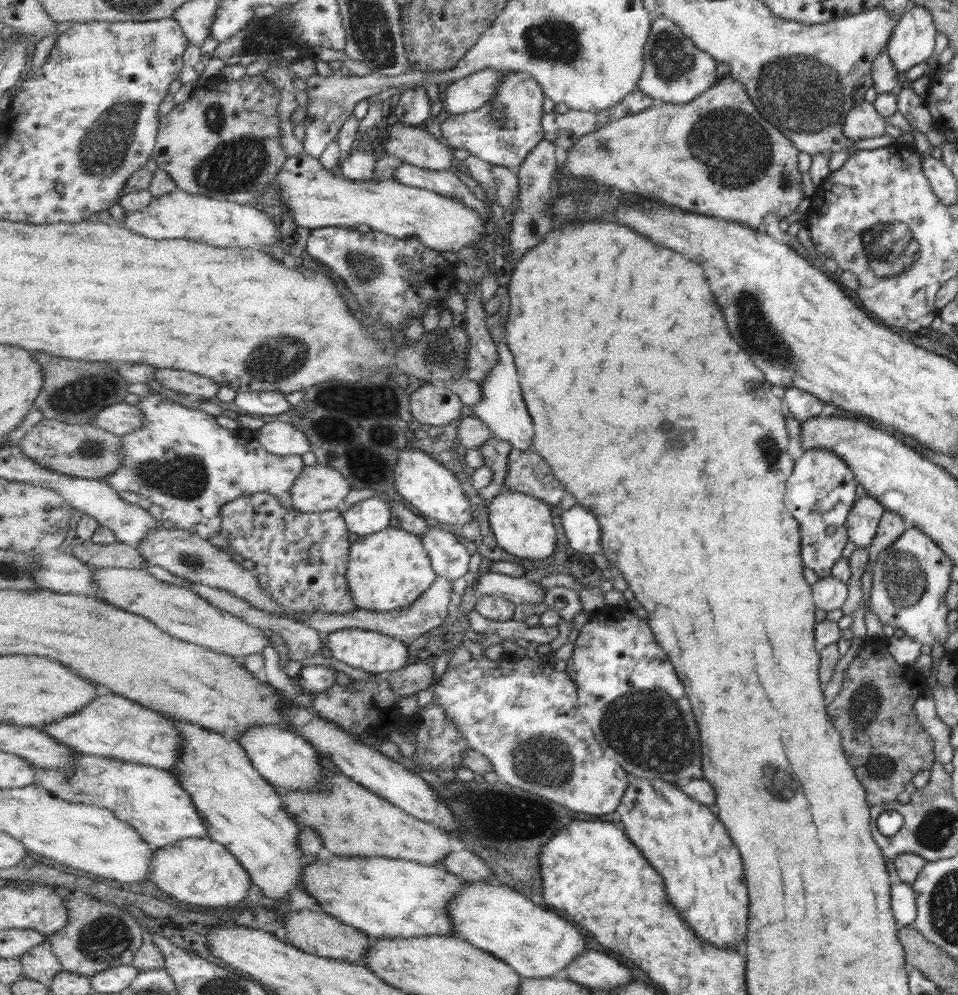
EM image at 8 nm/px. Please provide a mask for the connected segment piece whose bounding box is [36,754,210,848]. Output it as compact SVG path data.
M86 754L79 755L78 769L71 780L57 769L38 768L36 783L67 802L112 810L157 848L186 838L210 837L206 820L199 814L191 795L168 770Z

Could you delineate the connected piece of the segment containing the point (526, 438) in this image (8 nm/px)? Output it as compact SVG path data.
M499 344L498 363L484 378L482 385L482 401L473 405L472 414L478 416L485 424L488 424L492 436L510 442L514 448L522 451L533 450L535 430L533 430L533 418L525 406L523 392L519 386L519 374L513 360L511 350L505 344Z

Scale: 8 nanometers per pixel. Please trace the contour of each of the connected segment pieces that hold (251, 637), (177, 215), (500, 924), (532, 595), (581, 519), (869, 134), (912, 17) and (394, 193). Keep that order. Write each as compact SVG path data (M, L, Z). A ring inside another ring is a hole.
M95 568L92 576L98 586L98 598L103 599L109 604L114 604L119 608L126 609L129 612L137 613L159 626L163 632L171 636L179 637L183 640L191 641L215 650L223 652L240 659L244 659L253 653L261 653L265 650L272 650L271 640L260 628L255 628L233 614L225 612L216 606L213 606L208 600L199 596L187 587L182 587L173 583L165 582L155 578L147 569L128 569L128 568Z
M179 188L162 197L153 197L151 204L137 212L126 211L122 226L155 240L189 239L207 242L219 248L263 248L280 243L279 226L264 211L237 202L215 200L191 194Z
M489 881L467 882L463 890L448 904L448 909L457 936L507 962L522 978L558 978L567 966L571 966L587 950L587 940L575 923L567 922L564 914L534 904L530 897L509 885Z
M488 571L476 578L477 598L491 594L505 597L517 606L523 604L537 604L546 599L546 590L541 588L539 581L531 581L525 577L509 576Z
M575 505L563 513L562 526L569 545L574 550L584 554L604 553L599 530L601 526L597 522L597 516L593 516L593 512Z
M868 101L857 103L851 107L842 120L843 135L847 139L856 142L862 139L869 139L884 136L885 118L879 116Z
M908 7L893 26L886 43L886 53L897 73L924 62L932 53L936 29L927 9Z
M306 150L297 156L287 159L278 179L274 184L280 188L281 200L290 208L290 214L296 226L310 230L321 227L356 227L366 224L371 229L385 232L401 239L415 238L435 251L461 252L469 246L476 247L484 238L486 220L474 208L468 207L453 197L443 196L441 193L426 188L417 188L403 184L397 179L382 181L349 180L346 176L333 174L325 170L317 158L311 156Z

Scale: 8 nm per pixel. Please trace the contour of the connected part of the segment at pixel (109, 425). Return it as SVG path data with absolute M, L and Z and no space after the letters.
M127 403L114 404L97 413L92 424L107 432L126 435L141 428L145 422L145 413L137 405Z

